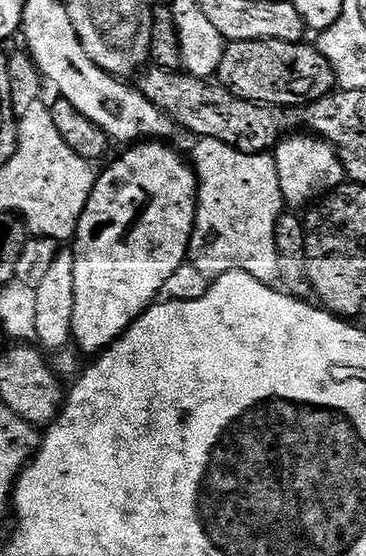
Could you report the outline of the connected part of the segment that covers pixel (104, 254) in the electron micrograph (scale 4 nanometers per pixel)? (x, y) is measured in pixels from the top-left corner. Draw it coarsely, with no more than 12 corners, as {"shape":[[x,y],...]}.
{"shape":[[129,147],[79,220],[72,338],[102,352],[184,268],[198,176]]}

